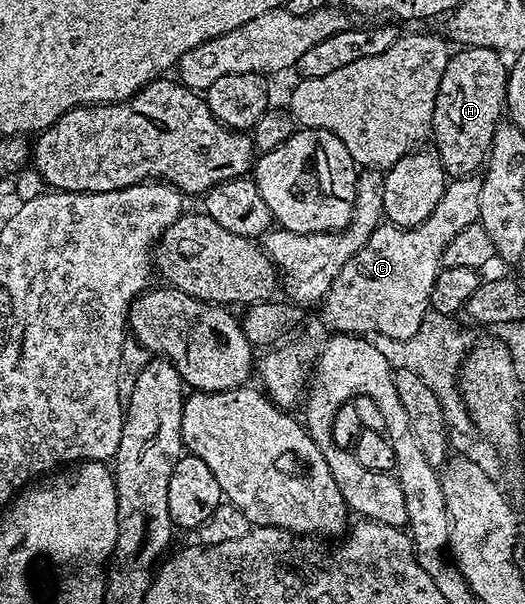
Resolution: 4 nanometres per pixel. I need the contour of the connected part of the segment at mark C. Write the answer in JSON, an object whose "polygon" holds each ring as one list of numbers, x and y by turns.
{"polygon":[[475,175,454,178,425,223,412,229,380,223,365,247,341,267,321,302,323,321,331,331,356,335,380,333,400,341,416,334,431,308,433,283,443,264,445,247,449,247,457,231,465,231,465,227,478,222,482,186,482,180]]}

